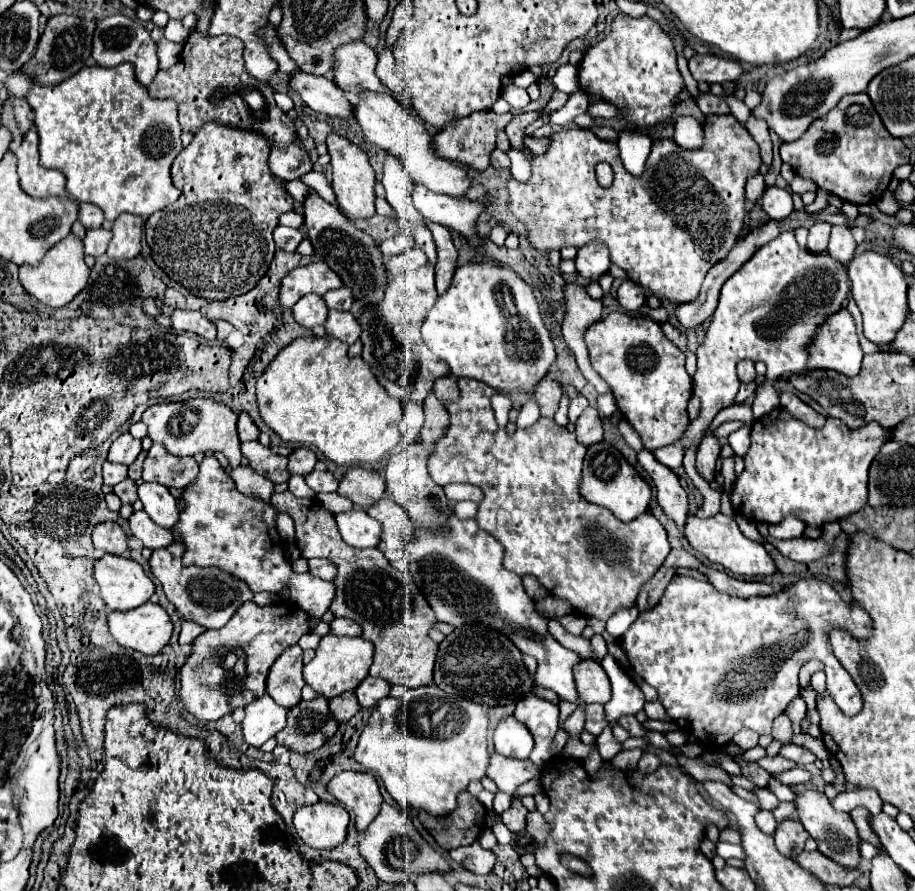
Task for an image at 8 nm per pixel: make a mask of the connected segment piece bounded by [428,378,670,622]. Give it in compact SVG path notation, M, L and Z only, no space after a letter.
M458 378L458 386L460 396L456 400L440 400L450 414L450 424L444 436L434 444L434 452L428 458L432 480L440 486L452 482L476 484L484 492L484 500L478 504L476 522L482 530L502 542L506 550L506 570L516 572L518 576L536 576L552 596L568 600L584 618L606 622L620 608L634 606L642 586L658 572L670 554L668 536L662 524L648 514L624 524L610 510L584 500L578 488L586 448L576 442L572 432L558 426L552 418L540 418L530 428L516 428L514 434L500 428L496 424L490 398L494 394L512 394L514 402L526 402L528 394L524 390L500 392L474 378Z

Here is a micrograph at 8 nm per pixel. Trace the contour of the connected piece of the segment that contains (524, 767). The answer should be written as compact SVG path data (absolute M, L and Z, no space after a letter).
M494 754L490 758L490 766L486 774L496 782L500 792L506 792L512 798L516 798L516 788L540 776L540 768L536 768L536 764L532 764L530 760L514 760L514 758L504 758L500 754Z

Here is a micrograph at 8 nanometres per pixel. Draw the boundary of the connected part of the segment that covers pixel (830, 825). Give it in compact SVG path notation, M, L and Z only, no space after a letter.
M804 790L802 794L796 796L796 810L798 810L798 816L800 816L800 822L802 826L806 828L806 832L816 840L818 844L818 850L828 856L832 862L848 868L848 870L856 870L860 868L860 836L856 832L856 826L850 818L850 814L846 812L836 812L830 804L830 800L820 794L820 792L814 792L814 790Z

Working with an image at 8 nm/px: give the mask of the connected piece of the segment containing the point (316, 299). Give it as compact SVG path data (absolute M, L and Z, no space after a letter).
M308 294L304 296L300 302L296 302L296 306L292 308L292 314L296 318L296 322L304 328L314 328L314 326L322 326L328 314L328 308L322 300L322 296L316 294Z

